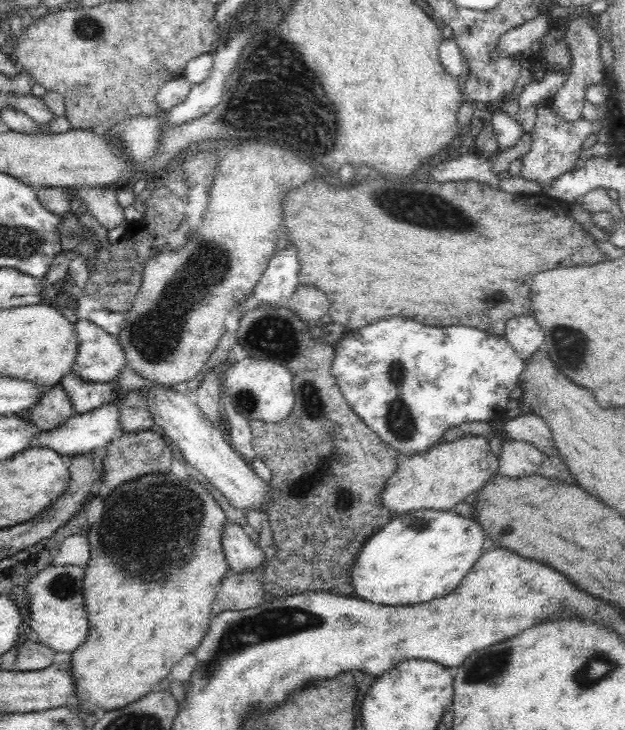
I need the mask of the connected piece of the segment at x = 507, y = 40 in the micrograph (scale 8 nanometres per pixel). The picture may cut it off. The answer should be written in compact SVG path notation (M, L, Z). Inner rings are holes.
M539 14L536 18L505 32L498 38L495 50L505 56L519 56L534 42L547 34L549 29L546 16Z

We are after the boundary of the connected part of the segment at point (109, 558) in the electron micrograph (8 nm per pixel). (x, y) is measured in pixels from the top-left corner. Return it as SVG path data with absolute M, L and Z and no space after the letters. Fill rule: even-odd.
M171 471L164 472L164 474L148 474L120 484L106 498L95 495L93 497L98 502L102 502L102 508L100 509L102 509L104 518L100 518L100 522L92 526L92 532L88 532L91 553L85 568L83 599L88 615L89 631L86 640L71 654L69 662L69 673L75 686L75 696L72 701L81 708L82 712L94 712L98 708L106 711L116 710L116 708L123 708L146 696L150 690L157 688L161 680L170 678L172 666L178 664L178 661L191 652L194 646L198 646L198 642L202 642L209 630L213 614L213 602L218 587L221 580L230 573L221 541L222 527L227 519L225 512L220 509L212 495L199 482L196 481L192 484L192 488L194 488L192 490L192 488L188 488L186 479L182 479L182 484L178 484L174 480L178 479Z

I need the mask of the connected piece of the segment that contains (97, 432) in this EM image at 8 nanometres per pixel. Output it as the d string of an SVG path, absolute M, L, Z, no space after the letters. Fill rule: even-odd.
M120 396L112 404L106 404L101 408L84 414L74 414L66 422L63 422L57 429L51 431L40 431L35 436L32 446L49 448L62 457L70 457L78 454L87 454L91 450L106 448L109 442L120 438L124 434L119 423L118 404Z

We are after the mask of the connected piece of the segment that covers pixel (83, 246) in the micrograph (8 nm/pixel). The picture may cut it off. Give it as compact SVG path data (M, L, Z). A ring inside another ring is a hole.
M64 213L59 218L55 230L59 236L61 252L72 250L74 256L84 260L86 265L102 251L102 245L96 239L96 231L82 225L74 214Z

